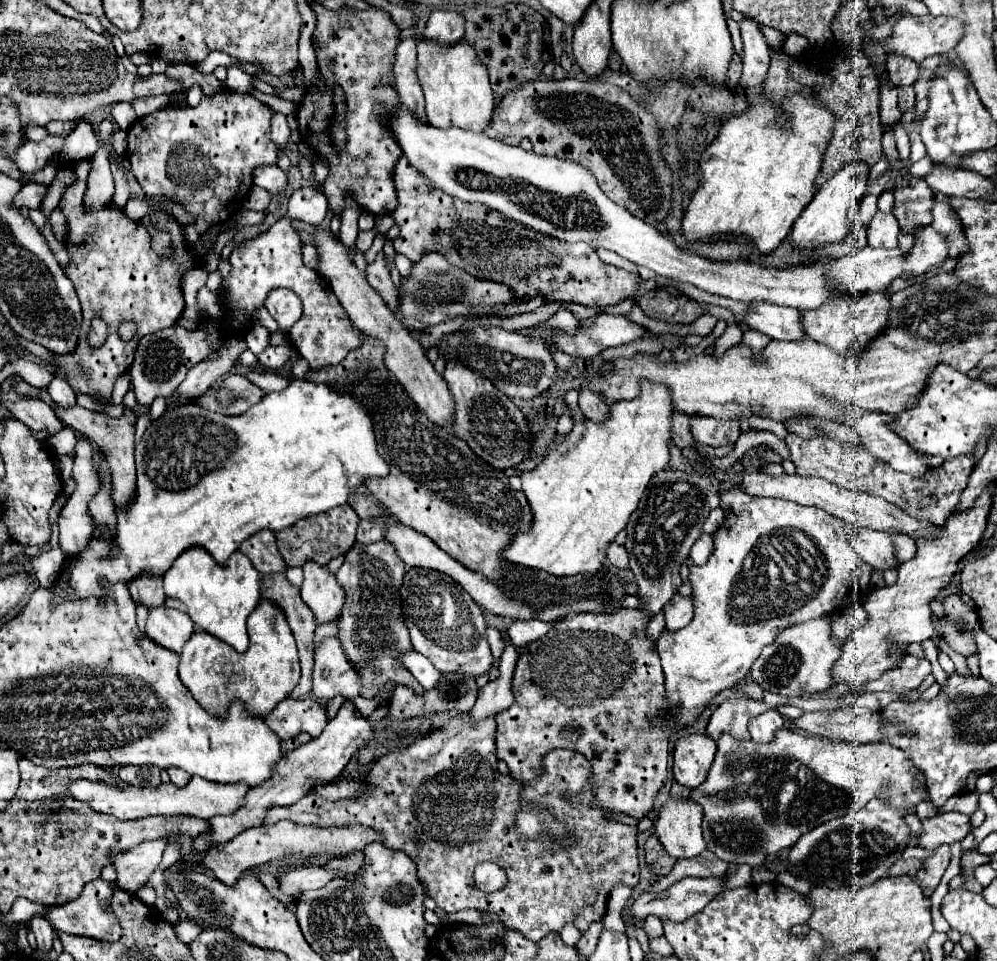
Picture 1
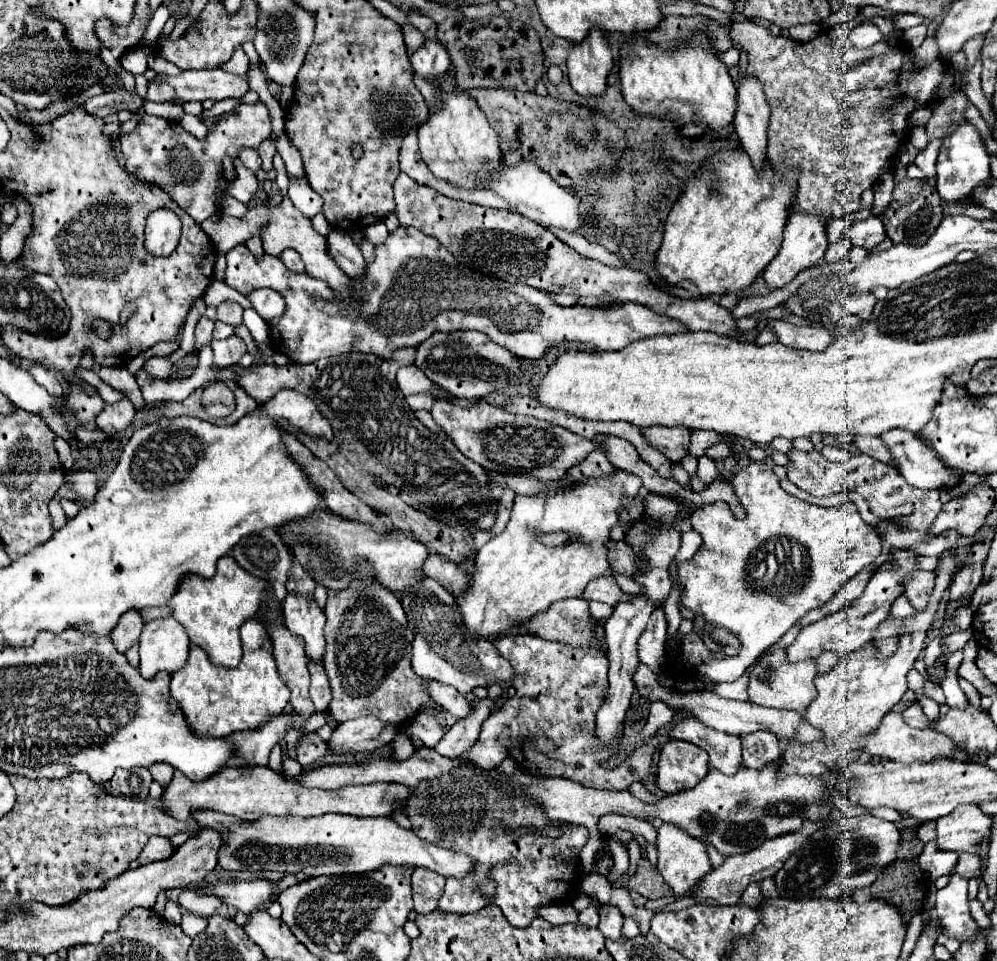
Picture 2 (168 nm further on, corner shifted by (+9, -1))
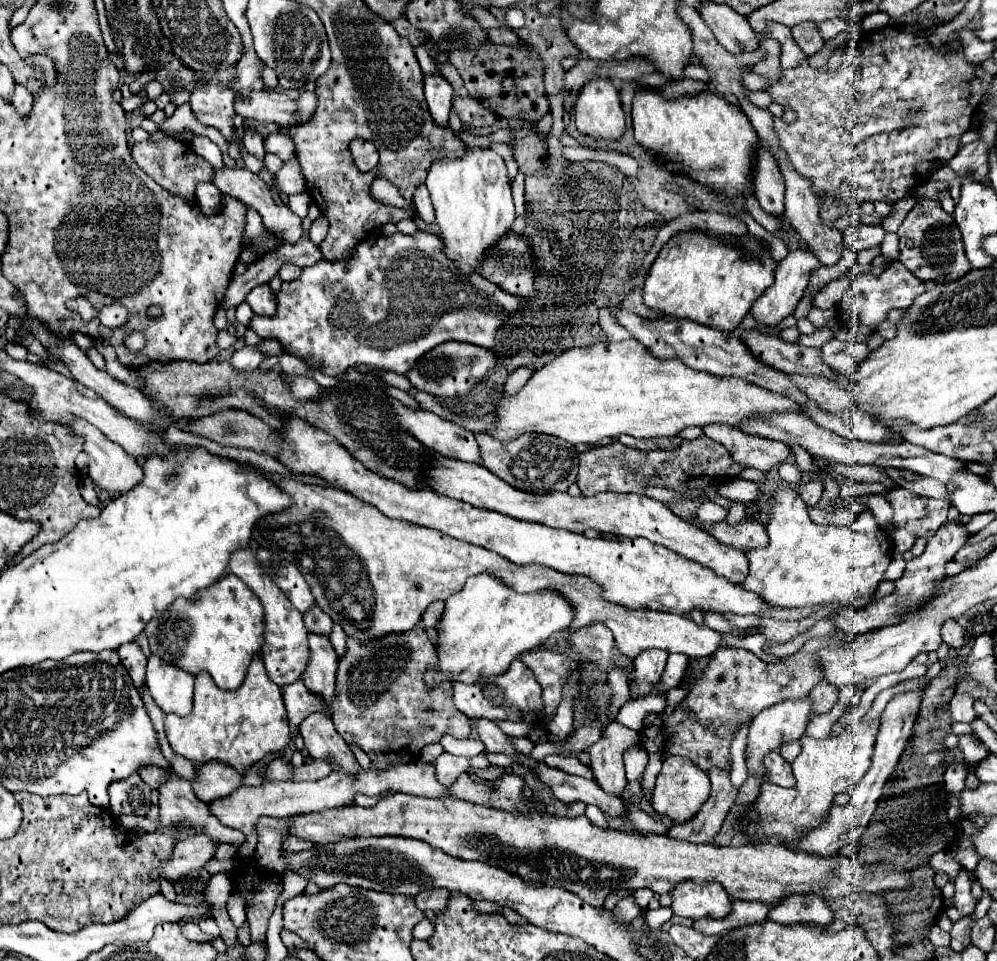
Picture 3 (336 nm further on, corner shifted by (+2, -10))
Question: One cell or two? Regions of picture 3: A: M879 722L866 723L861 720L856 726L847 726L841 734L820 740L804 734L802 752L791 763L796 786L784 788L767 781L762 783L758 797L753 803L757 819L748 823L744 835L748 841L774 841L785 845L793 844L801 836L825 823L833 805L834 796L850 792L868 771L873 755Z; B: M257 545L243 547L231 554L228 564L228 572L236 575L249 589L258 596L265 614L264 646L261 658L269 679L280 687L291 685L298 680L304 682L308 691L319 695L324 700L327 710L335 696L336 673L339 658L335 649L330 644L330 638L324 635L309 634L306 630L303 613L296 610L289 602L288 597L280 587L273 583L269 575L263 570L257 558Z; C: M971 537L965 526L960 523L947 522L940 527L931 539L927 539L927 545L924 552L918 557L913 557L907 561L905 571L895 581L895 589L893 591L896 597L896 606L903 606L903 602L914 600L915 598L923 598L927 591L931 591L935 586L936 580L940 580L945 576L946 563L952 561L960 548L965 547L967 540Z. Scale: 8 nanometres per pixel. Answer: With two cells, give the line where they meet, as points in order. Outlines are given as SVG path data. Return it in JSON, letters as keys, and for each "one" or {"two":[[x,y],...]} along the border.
{"A":"one","B":{"two":[[309,634],[308,646],[310,656],[301,679]]},"C":"one"}

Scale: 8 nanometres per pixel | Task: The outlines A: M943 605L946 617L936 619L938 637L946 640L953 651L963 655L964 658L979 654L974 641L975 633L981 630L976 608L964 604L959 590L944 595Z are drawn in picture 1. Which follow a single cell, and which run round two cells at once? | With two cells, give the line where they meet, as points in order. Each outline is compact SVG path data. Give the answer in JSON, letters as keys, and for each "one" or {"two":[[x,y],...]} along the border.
{"A":"one"}

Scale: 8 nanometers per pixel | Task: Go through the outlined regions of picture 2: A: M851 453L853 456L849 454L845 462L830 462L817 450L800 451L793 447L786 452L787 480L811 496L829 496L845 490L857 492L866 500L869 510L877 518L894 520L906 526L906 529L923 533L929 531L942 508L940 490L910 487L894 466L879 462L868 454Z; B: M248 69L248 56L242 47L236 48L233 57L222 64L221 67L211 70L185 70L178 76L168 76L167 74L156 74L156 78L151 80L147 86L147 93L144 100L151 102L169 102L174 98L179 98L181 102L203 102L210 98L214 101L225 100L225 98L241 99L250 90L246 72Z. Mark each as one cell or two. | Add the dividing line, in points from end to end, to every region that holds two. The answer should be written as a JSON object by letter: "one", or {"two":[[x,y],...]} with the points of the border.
{"A":"one","B":{"two":[[219,69],[227,73],[245,75]]}}

